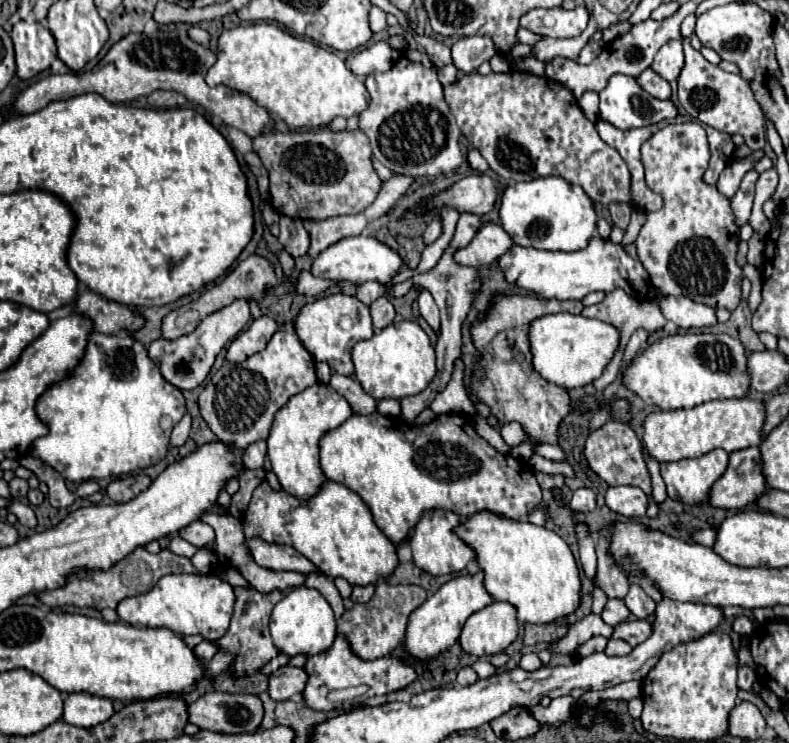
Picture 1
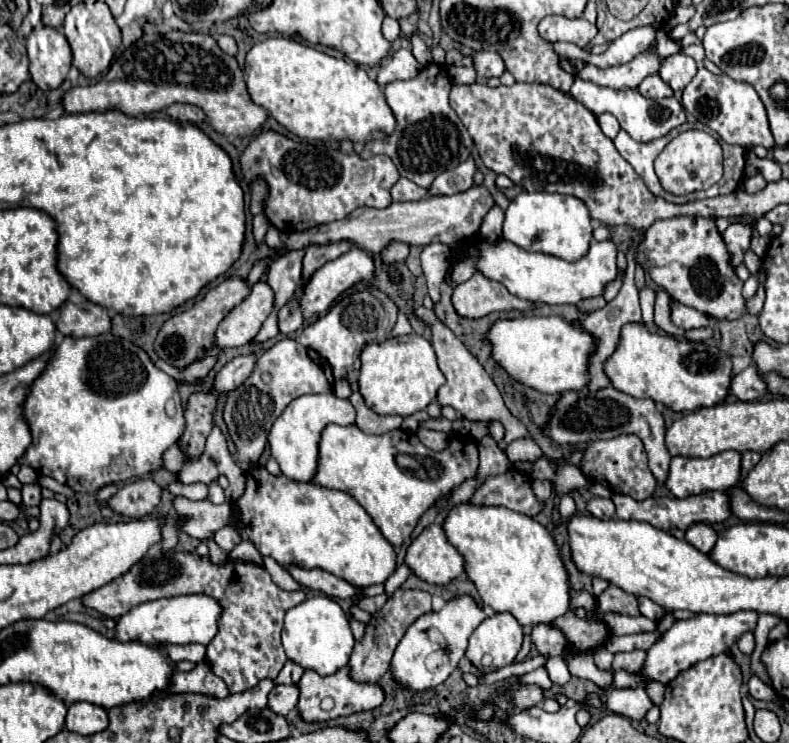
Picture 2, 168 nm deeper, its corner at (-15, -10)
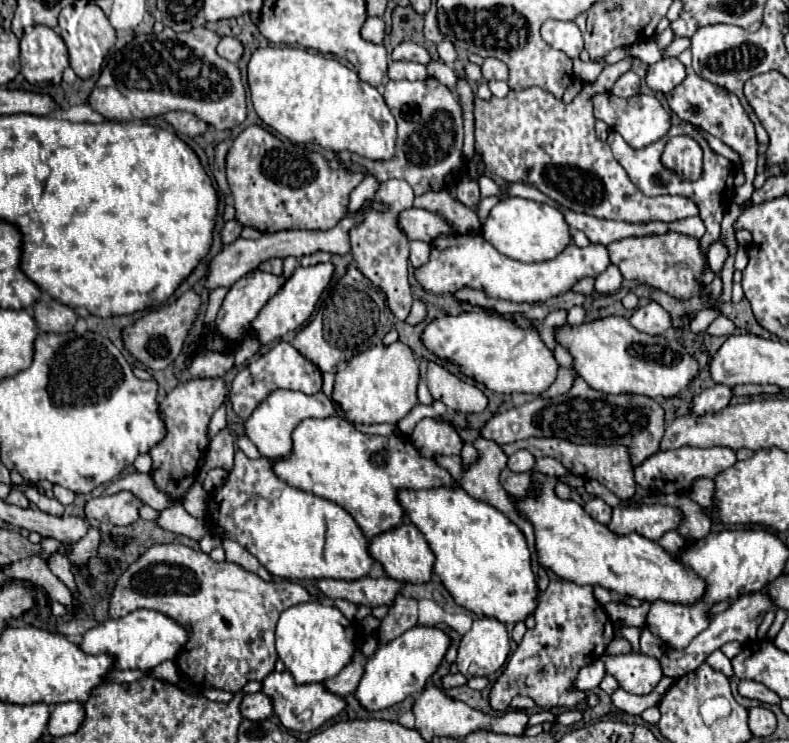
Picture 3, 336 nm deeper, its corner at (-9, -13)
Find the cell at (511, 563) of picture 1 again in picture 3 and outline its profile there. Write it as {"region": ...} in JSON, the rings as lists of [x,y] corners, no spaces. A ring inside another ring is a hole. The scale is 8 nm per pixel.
{"region":[[[433,488],[433,490],[401,490],[399,502],[407,516],[427,538],[437,560],[433,572],[441,576],[443,586],[451,592],[455,602],[477,616],[493,616],[505,624],[517,624],[533,614],[539,606],[539,586],[531,570],[531,552],[527,548],[527,538],[523,532],[497,508],[487,502],[471,498],[465,490],[453,488]]]}

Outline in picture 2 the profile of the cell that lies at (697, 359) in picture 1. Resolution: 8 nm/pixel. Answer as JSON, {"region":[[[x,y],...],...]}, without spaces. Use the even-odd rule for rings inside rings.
{"region":[[[631,323],[623,325],[619,349],[607,359],[605,373],[615,389],[631,397],[649,397],[677,413],[689,413],[721,403],[729,395],[731,357],[721,353],[715,345],[649,333],[643,323]]]}

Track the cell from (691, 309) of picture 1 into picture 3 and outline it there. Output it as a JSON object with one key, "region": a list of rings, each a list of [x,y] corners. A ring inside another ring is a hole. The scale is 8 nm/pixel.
{"region":[[[649,302],[647,306],[641,306],[635,310],[635,314],[629,318],[629,322],[641,330],[647,332],[651,336],[659,336],[661,332],[669,332],[673,328],[673,320],[671,314],[659,304],[659,302]]]}

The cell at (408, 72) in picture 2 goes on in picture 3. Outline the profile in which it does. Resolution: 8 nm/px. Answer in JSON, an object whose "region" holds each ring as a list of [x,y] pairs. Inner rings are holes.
{"region":[[[393,60],[387,68],[387,78],[391,80],[423,80],[427,78],[427,68],[423,64],[407,62],[407,60]]]}

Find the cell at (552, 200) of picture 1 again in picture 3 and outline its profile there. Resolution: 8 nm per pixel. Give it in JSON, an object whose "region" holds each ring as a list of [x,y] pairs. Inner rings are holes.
{"region":[[[503,196],[499,200],[499,204],[491,210],[487,222],[483,224],[481,234],[501,254],[521,262],[553,260],[571,244],[569,224],[565,222],[565,216],[559,208],[535,202],[535,200],[513,198],[513,196]]]}

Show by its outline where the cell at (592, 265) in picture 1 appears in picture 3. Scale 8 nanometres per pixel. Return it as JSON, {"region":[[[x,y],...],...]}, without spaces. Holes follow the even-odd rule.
{"region":[[[453,234],[439,236],[431,244],[429,264],[415,270],[417,280],[425,290],[441,294],[455,292],[459,288],[479,288],[485,290],[493,298],[503,298],[509,302],[545,302],[553,296],[569,292],[583,278],[597,278],[611,264],[607,246],[589,244],[587,248],[579,248],[569,244],[561,256],[545,262],[519,262],[501,252],[497,252],[481,234]]]}

